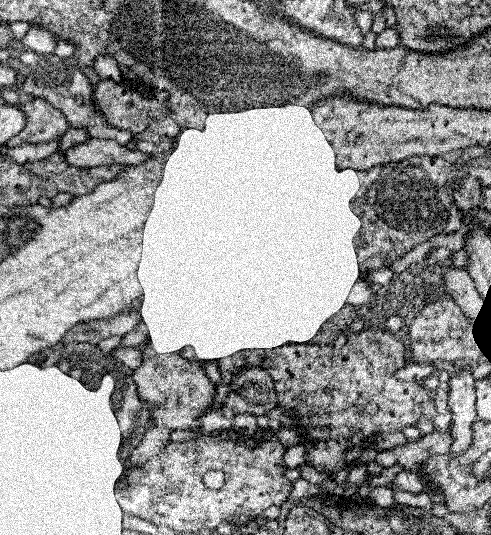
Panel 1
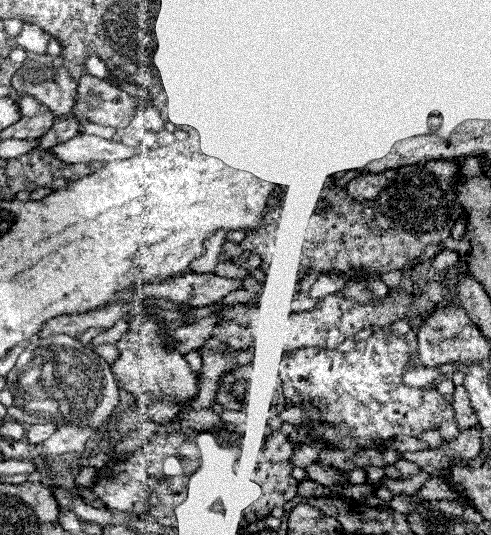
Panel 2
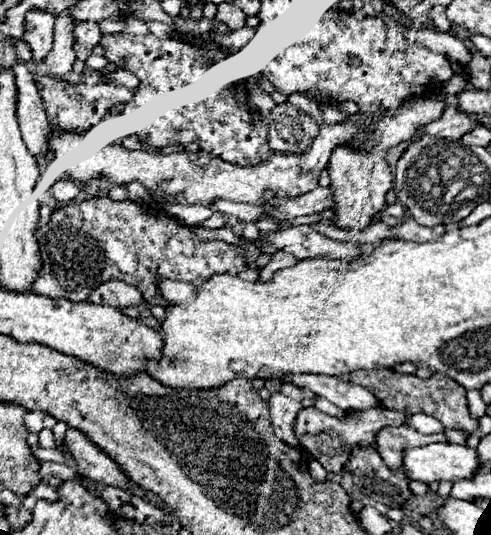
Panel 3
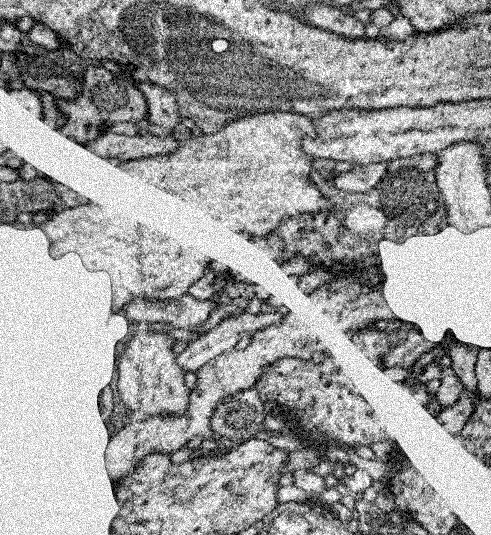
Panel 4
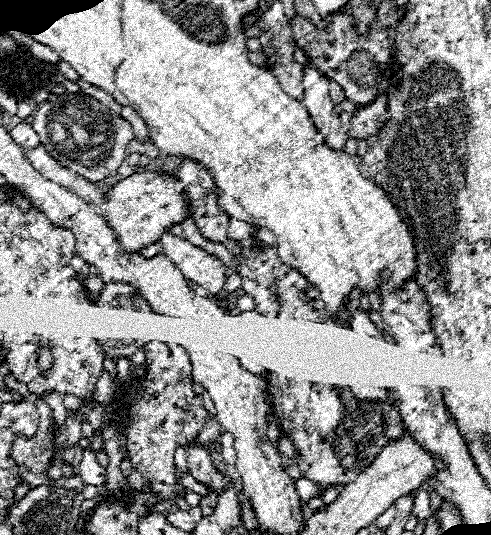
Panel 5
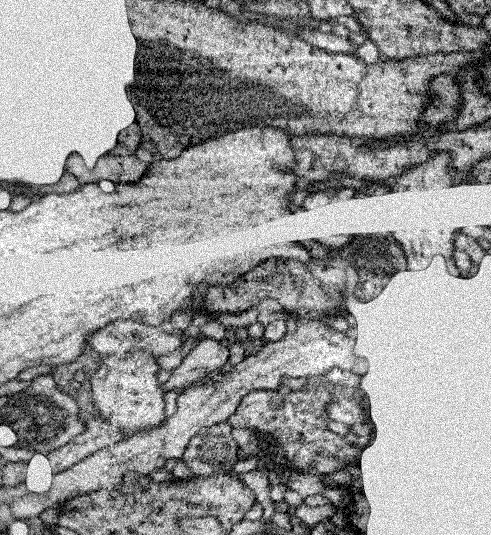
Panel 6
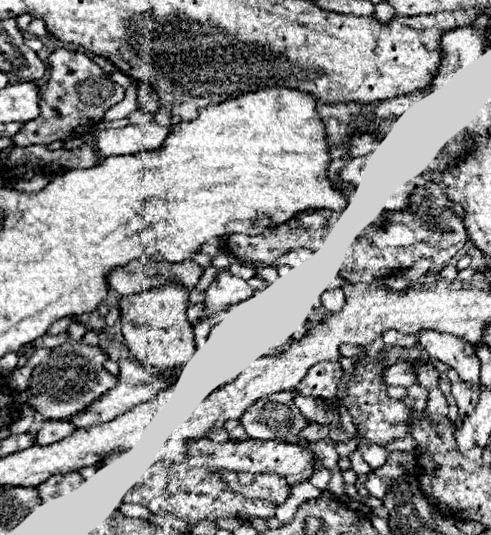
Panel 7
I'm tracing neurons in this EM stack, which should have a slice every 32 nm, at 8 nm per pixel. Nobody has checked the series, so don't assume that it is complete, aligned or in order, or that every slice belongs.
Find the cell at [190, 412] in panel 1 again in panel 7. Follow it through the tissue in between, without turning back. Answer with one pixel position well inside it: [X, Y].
[156, 331]

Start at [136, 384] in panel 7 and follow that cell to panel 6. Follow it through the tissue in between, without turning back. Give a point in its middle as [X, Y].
[100, 434]

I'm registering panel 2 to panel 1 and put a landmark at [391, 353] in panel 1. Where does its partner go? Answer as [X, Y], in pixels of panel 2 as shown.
[401, 356]

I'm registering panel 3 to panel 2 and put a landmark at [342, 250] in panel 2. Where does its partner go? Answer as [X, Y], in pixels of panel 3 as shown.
[162, 238]

